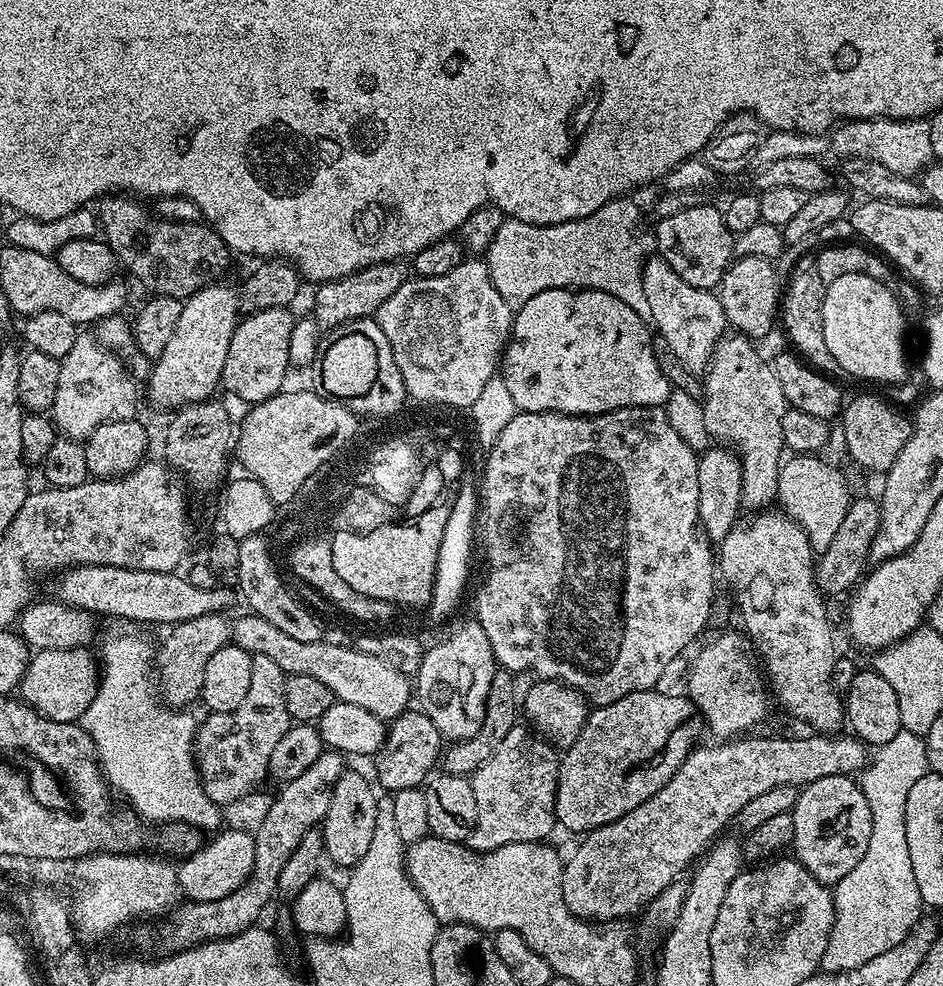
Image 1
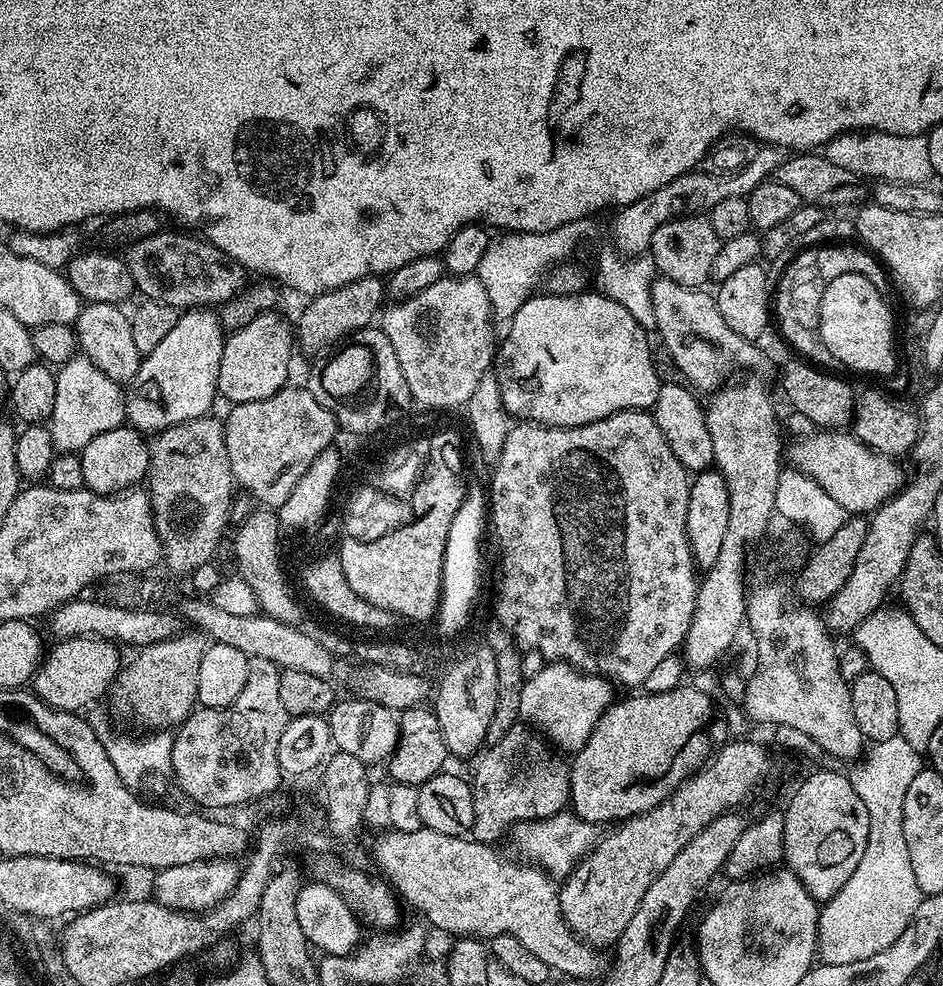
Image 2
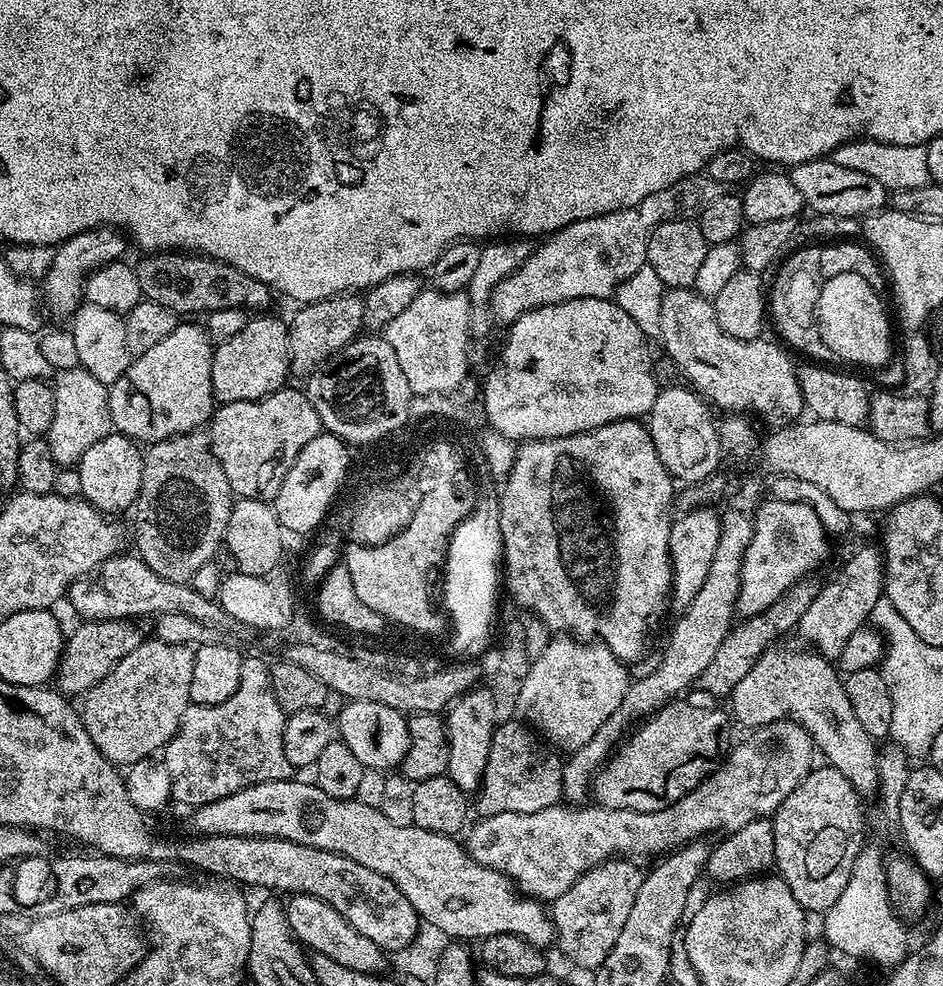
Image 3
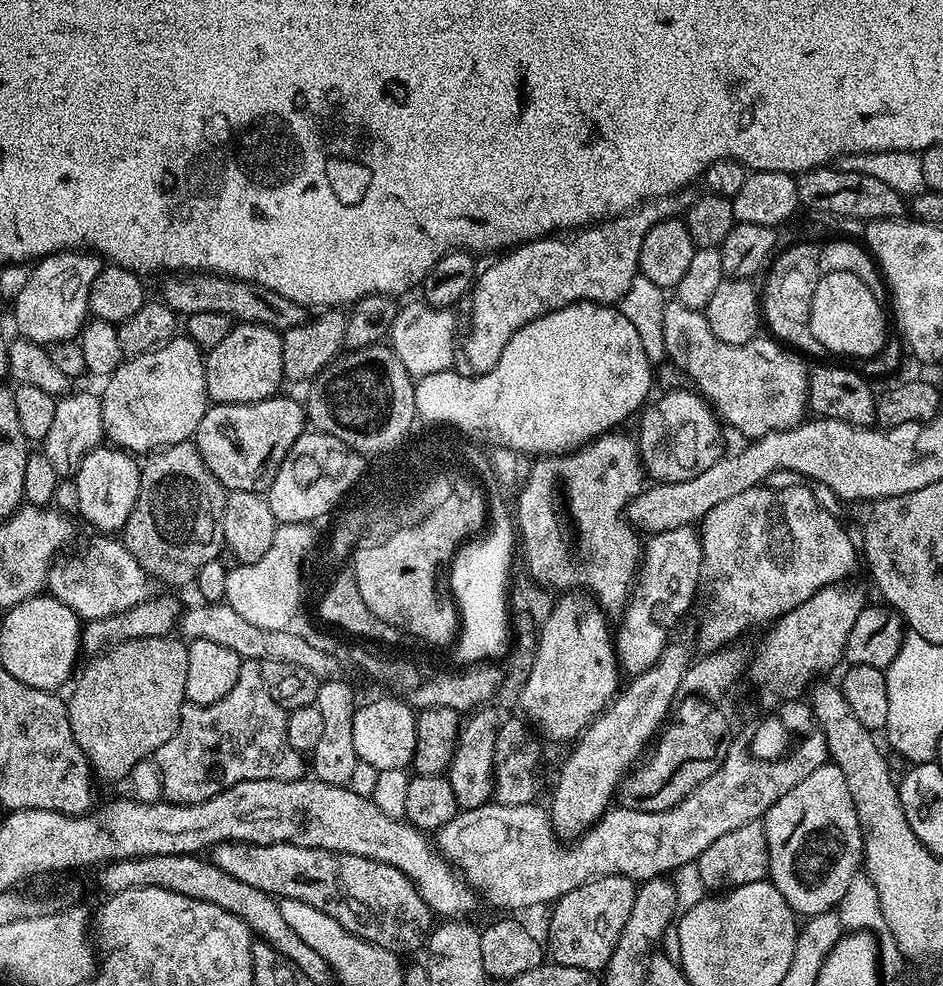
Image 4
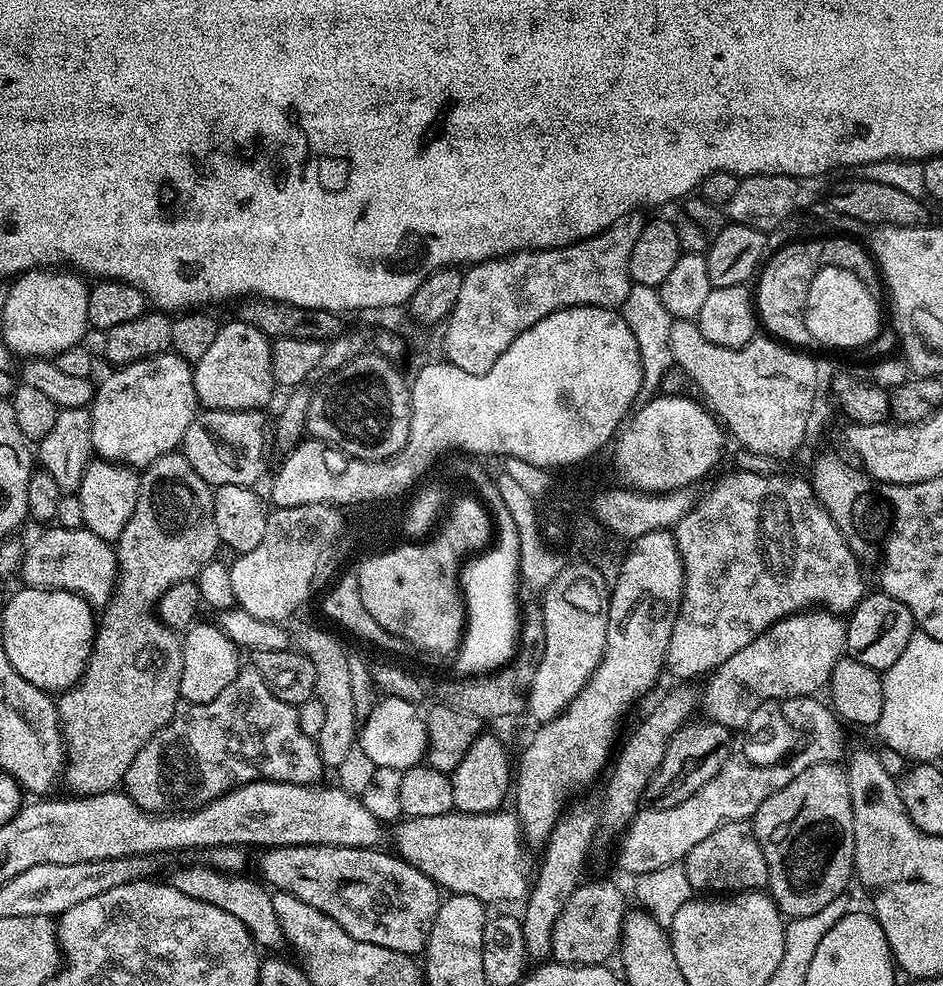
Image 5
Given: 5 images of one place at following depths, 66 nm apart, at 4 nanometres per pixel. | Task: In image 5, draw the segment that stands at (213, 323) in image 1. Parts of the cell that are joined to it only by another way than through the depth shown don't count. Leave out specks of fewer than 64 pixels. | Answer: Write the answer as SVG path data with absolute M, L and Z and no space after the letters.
M175 350L112 370L101 384L95 385L90 405L93 453L99 459L113 460L115 464L126 464L130 468L143 470L167 452L177 451L183 445L186 426L190 426L198 411L192 370L193 365Z

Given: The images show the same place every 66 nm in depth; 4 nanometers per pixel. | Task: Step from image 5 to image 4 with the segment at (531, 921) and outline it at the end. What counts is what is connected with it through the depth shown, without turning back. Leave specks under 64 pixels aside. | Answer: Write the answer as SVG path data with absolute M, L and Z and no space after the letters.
M668 643L666 650L658 658L658 662L650 666L650 670L629 679L629 684L625 683L617 691L612 703L571 745L572 753L565 758L564 765L556 776L556 785L552 788L552 804L550 803L552 828L561 841L577 840L608 811L621 780L641 759L653 737L661 731L677 701L677 690L682 676L690 665L687 646L676 643Z

